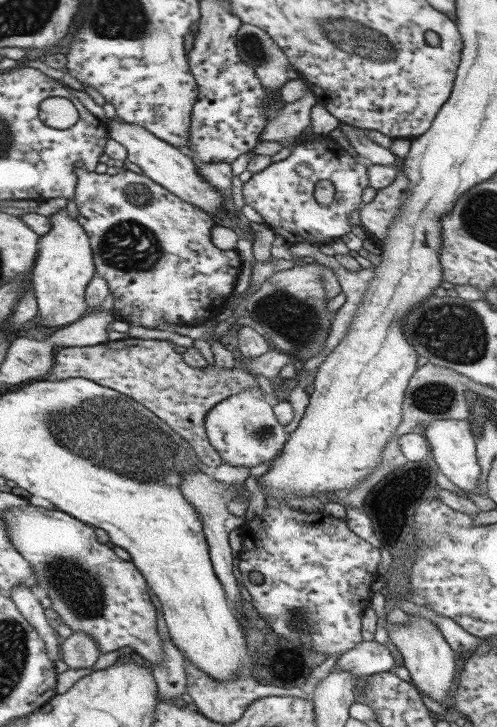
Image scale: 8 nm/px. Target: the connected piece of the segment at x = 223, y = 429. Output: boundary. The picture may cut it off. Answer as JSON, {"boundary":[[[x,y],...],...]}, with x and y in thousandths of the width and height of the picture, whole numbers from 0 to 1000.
{"boundary":[[[519,531],[475,542],[429,561],[416,576],[416,593],[427,611],[447,623],[455,637],[501,644],[555,633],[579,602],[571,585],[547,567],[547,558],[531,550],[531,541]]]}

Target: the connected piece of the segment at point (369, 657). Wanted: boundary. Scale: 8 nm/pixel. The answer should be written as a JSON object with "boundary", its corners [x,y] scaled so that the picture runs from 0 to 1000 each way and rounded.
{"boundary":[[[751,880],[726,883],[718,891],[686,900],[674,919],[738,933],[757,926],[785,923],[795,913],[797,908],[781,891]]]}

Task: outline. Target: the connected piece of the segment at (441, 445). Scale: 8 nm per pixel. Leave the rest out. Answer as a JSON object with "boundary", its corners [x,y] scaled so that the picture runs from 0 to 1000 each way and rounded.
{"boundary":[[[871,578],[857,586],[855,594],[859,607],[867,613],[867,624],[883,642],[922,671],[942,674],[950,680],[962,680],[962,655],[968,655],[968,641],[958,635],[958,608],[954,597],[946,591],[942,578]]]}

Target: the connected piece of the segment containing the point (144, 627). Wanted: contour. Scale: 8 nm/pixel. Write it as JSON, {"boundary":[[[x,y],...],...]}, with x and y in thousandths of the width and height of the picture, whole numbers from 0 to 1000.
{"boundary":[[[62,693],[42,699],[20,699],[4,711],[12,715],[16,736],[30,751],[68,777],[78,807],[93,812],[95,820],[107,827],[105,835],[149,869],[185,873],[209,900],[262,889],[308,913],[332,908],[332,886],[318,871],[322,850],[302,817],[298,794],[270,773],[241,768],[223,747],[201,746],[193,725],[131,703],[97,702]]]}

